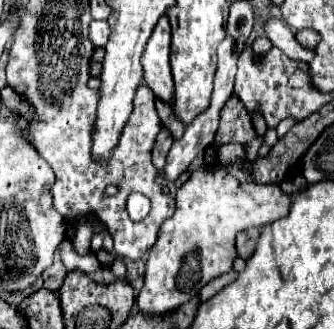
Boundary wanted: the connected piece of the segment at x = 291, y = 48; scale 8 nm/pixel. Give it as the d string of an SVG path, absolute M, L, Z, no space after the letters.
M268 18L266 22L266 36L270 38L270 42L278 48L282 48L282 52L286 52L286 56L290 56L292 60L306 60L310 62L314 58L314 52L302 48L296 38L294 38L294 32L286 26L284 20L280 18Z

